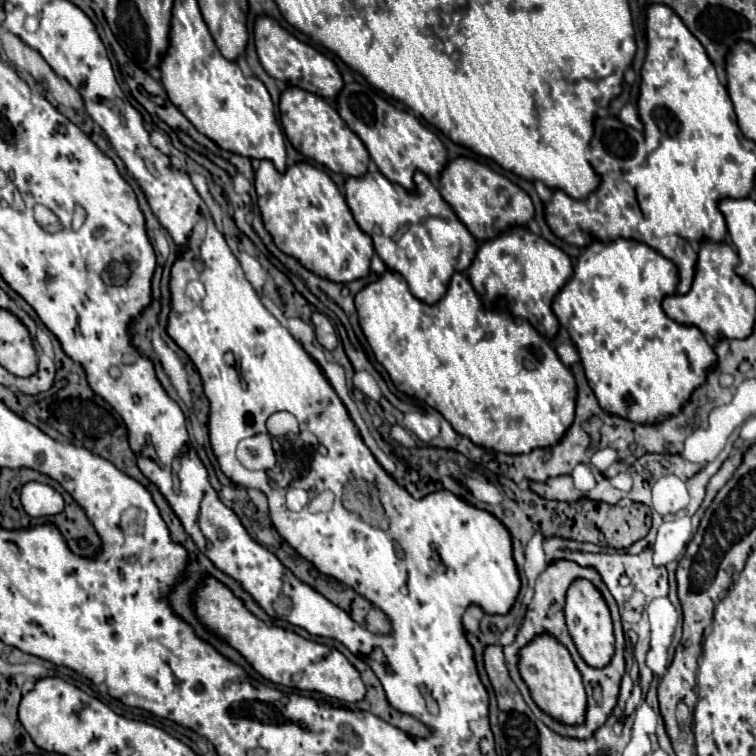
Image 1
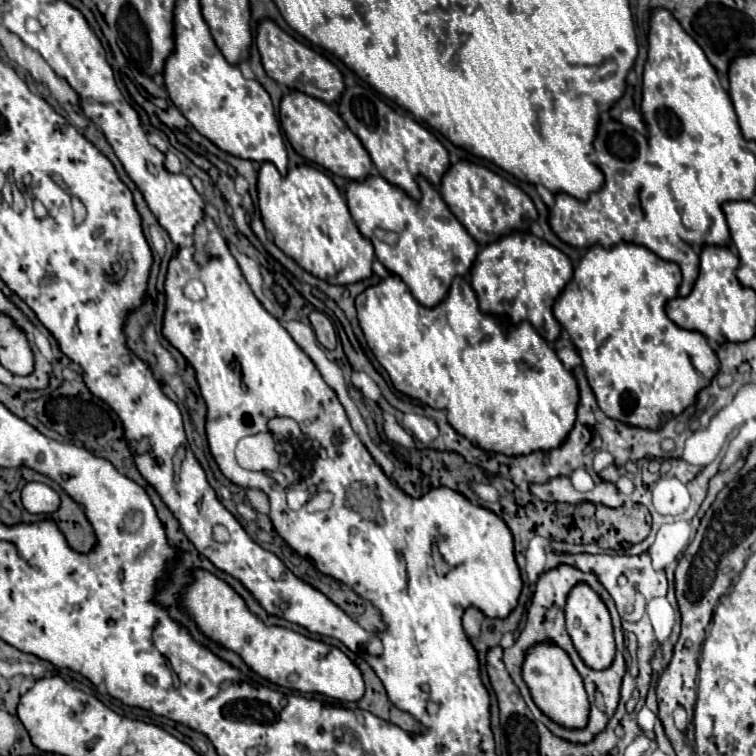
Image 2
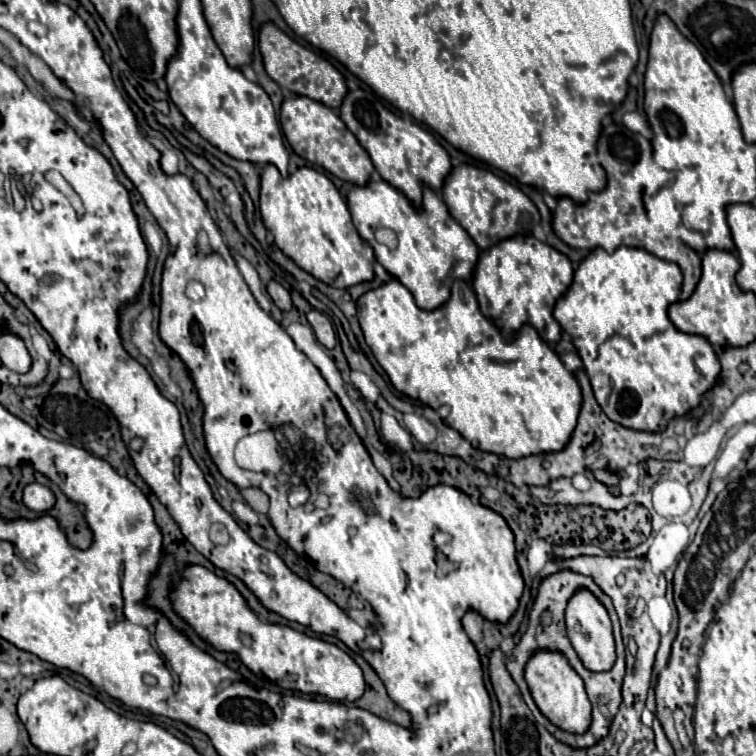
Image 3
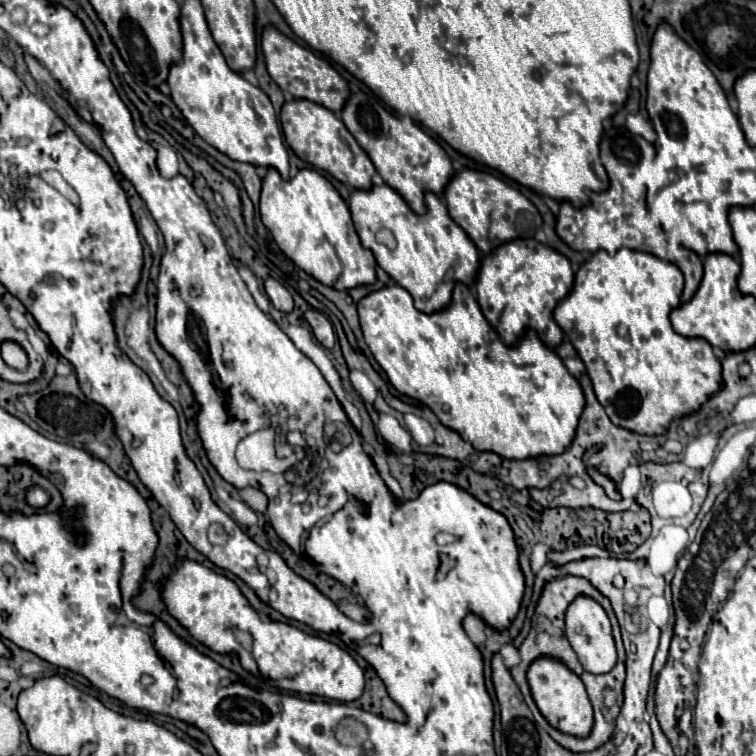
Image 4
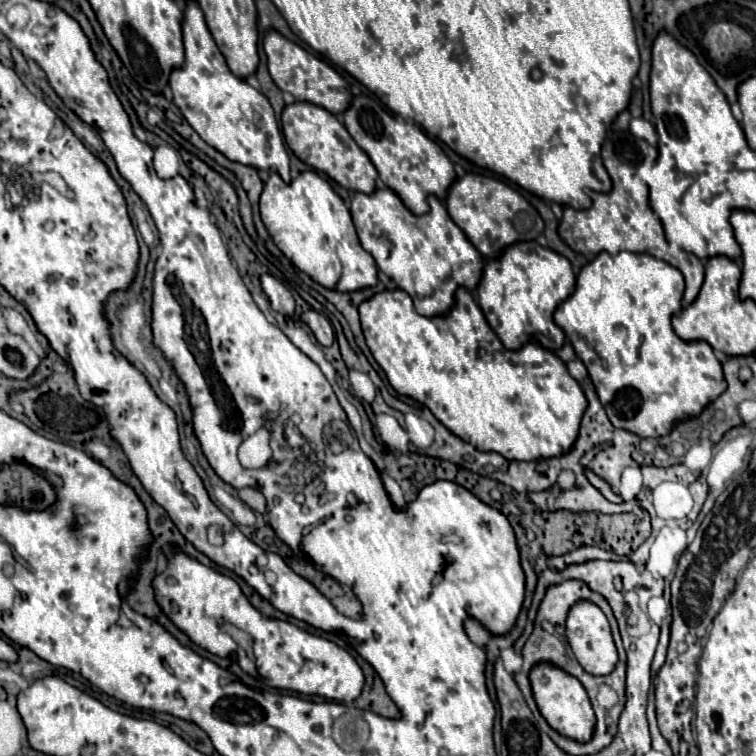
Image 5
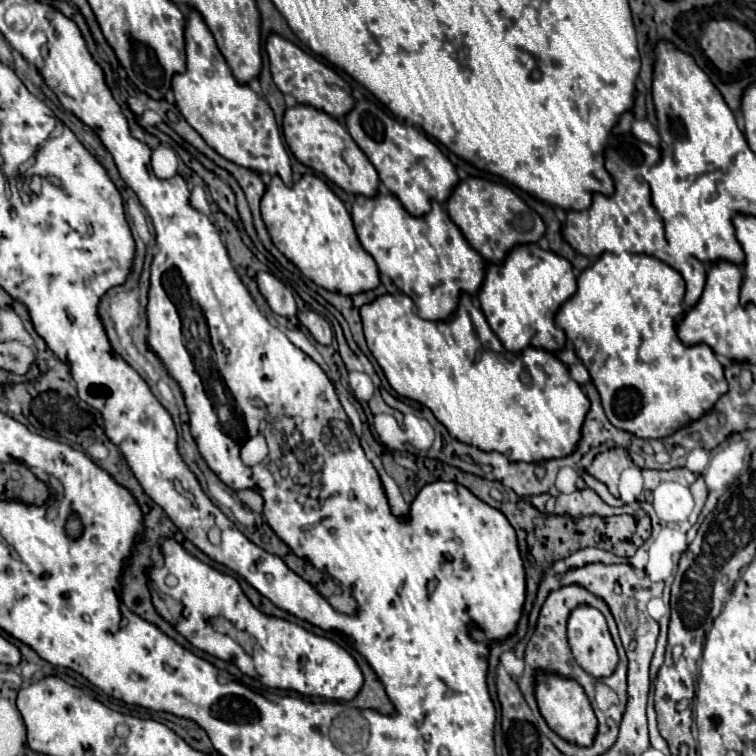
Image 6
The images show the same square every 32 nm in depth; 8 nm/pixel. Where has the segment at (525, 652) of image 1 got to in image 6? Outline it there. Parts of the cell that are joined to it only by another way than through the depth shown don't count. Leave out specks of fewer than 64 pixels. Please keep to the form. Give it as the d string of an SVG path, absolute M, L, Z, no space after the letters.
M536 672L536 702L540 714L558 736L580 746L592 744L596 734L596 716L584 688L580 688L576 680L564 680L564 676L552 676L552 672Z

